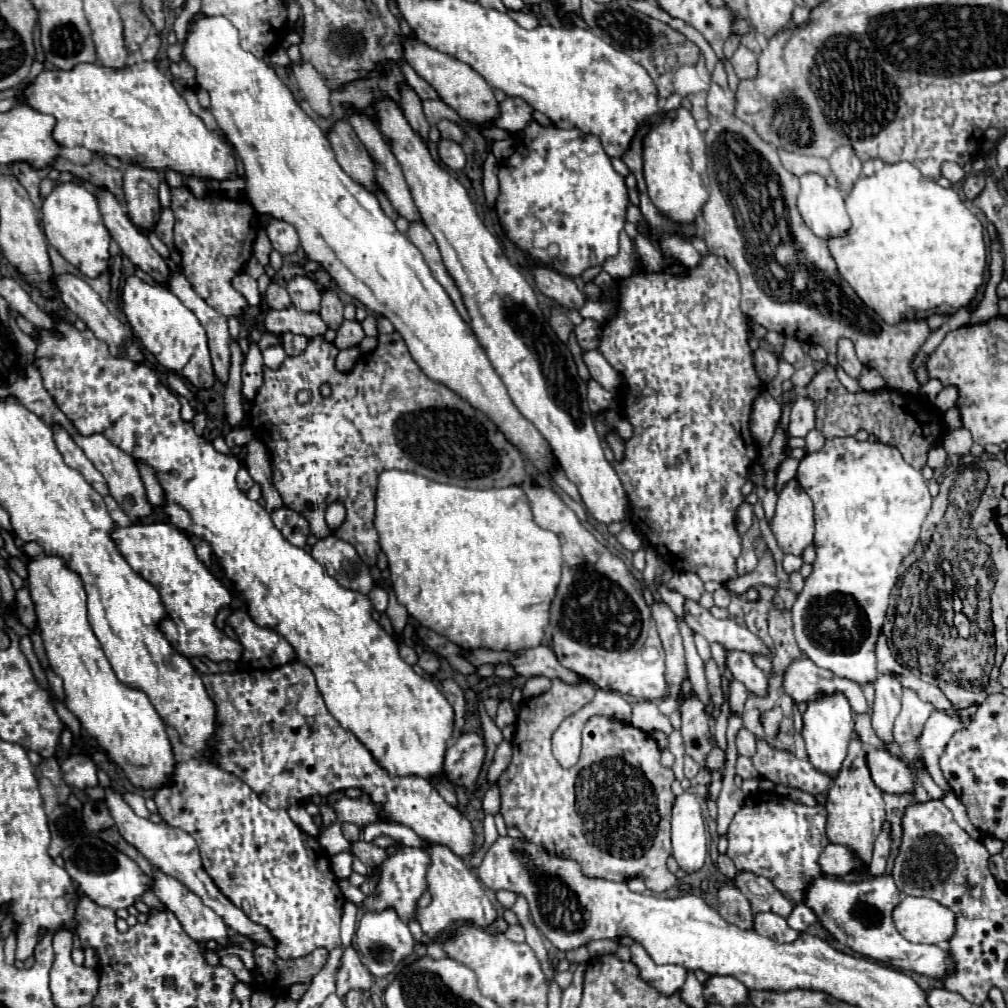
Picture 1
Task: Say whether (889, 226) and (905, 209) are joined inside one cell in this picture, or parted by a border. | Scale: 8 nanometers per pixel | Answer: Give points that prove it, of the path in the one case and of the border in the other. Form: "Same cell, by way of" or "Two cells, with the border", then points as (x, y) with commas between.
Same cell, by way of (898, 219)

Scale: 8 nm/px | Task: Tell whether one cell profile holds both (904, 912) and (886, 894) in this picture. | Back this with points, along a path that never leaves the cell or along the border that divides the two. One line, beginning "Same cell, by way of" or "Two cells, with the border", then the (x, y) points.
Two cells, with the border (899, 902), (893, 910), (892, 919), (899, 934), (905, 940), (928, 945), (943, 945)

